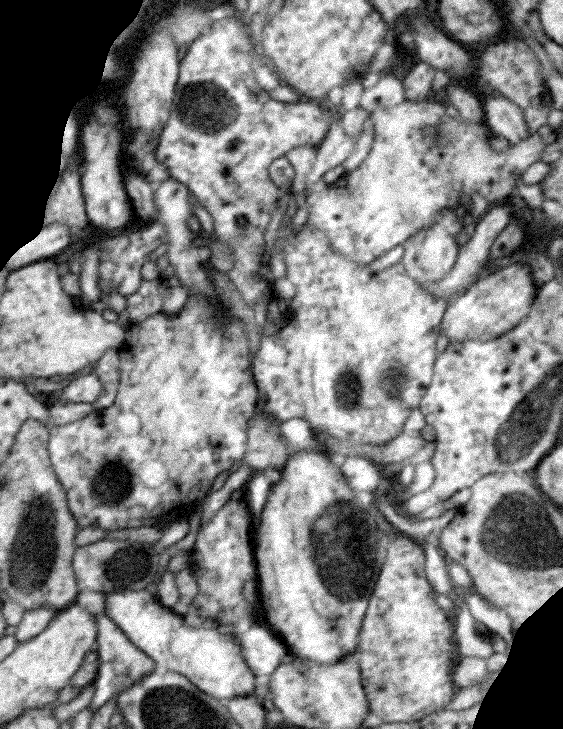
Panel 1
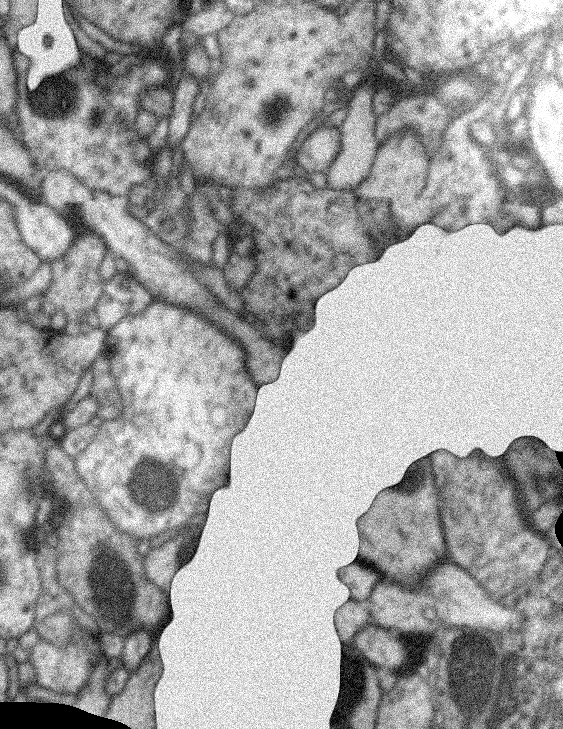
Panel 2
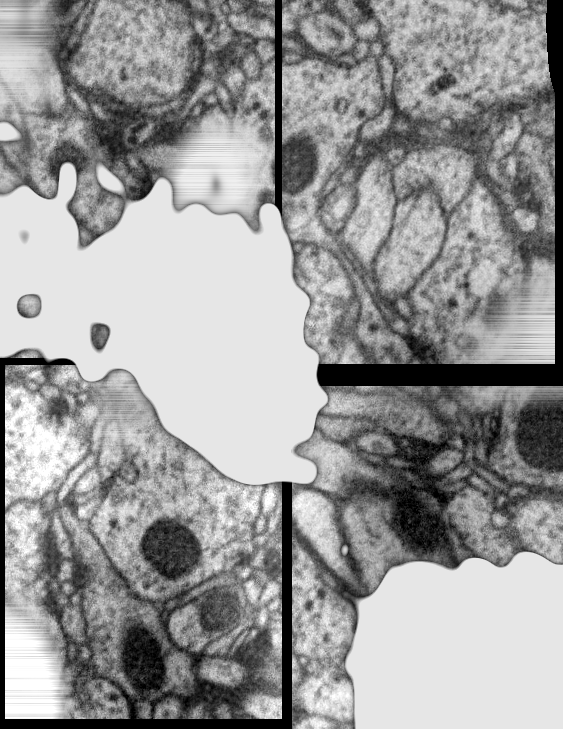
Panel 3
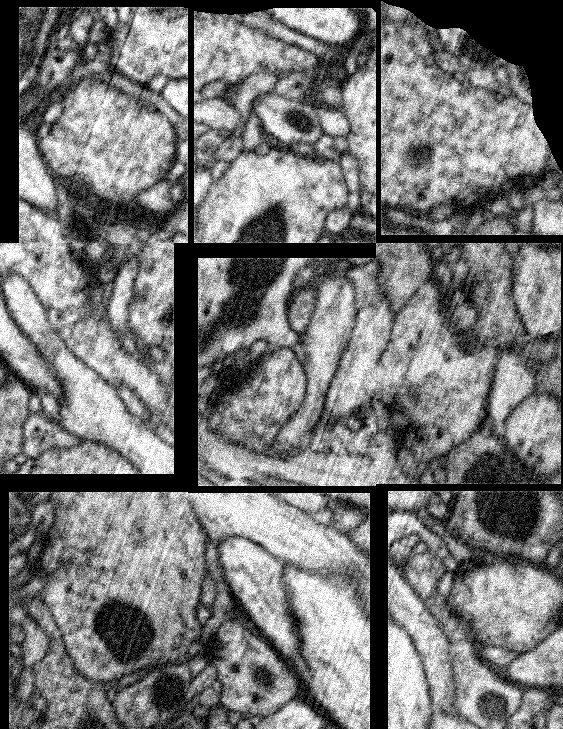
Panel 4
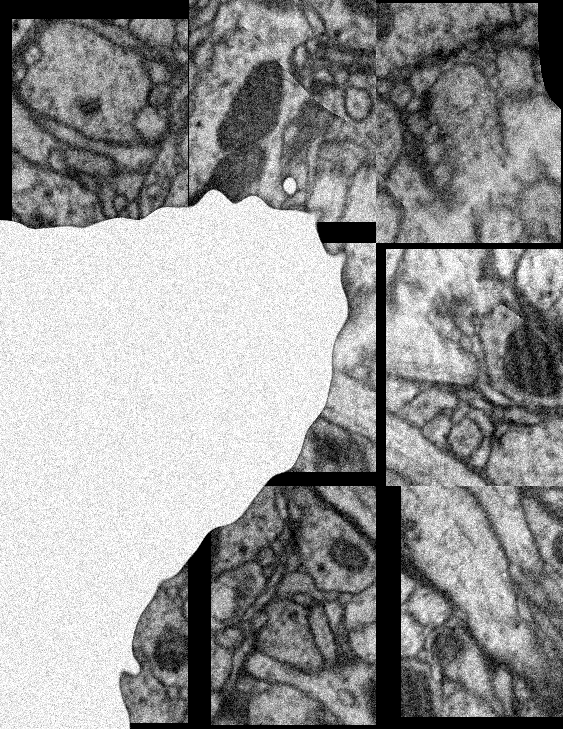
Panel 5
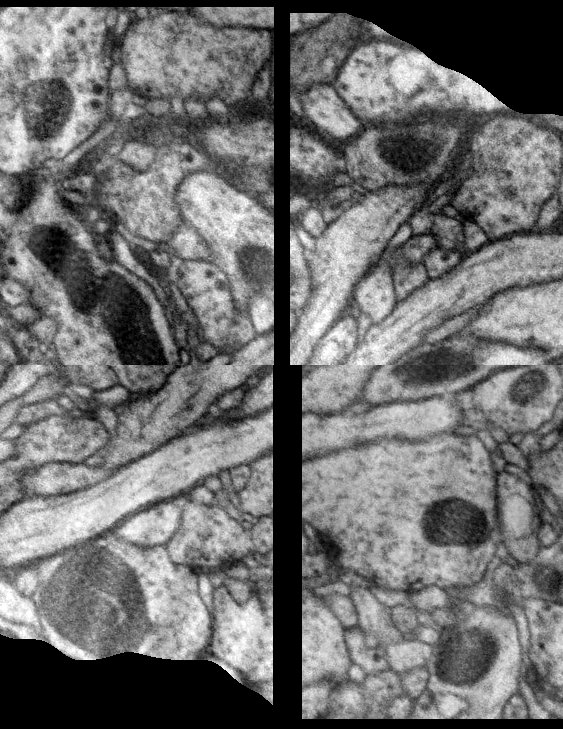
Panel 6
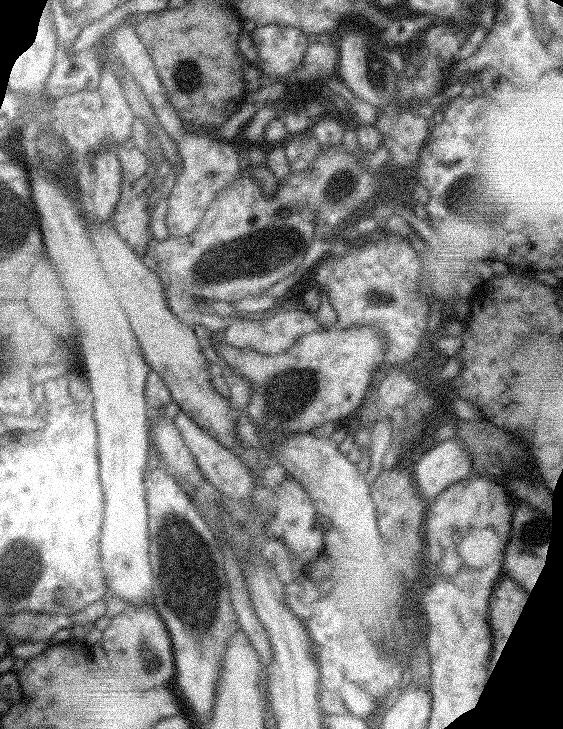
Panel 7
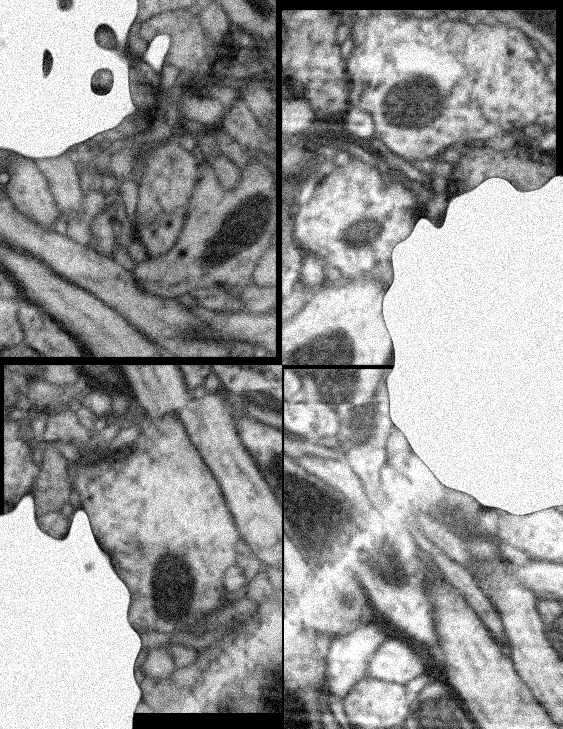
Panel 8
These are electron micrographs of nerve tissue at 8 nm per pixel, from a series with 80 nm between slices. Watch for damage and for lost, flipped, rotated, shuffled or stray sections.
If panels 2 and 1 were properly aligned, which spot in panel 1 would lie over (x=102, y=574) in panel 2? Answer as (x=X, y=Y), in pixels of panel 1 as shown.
(x=28, y=549)

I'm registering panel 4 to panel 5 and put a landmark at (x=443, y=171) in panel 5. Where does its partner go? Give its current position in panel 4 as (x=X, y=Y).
(x=455, y=321)

